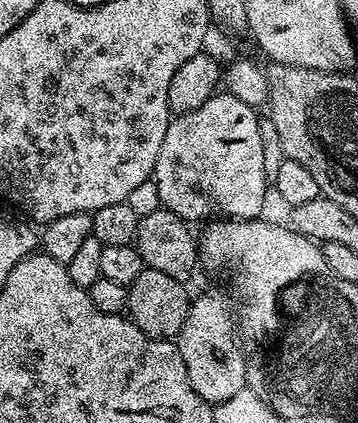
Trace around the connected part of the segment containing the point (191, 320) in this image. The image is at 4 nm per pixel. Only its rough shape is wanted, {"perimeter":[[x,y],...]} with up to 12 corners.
{"perimeter":[[226,293],[196,294],[177,346],[209,404],[247,387]]}

